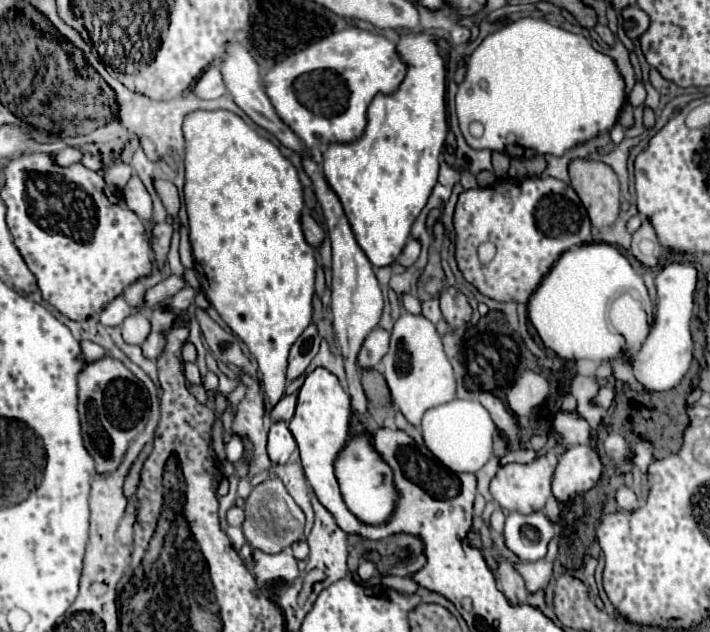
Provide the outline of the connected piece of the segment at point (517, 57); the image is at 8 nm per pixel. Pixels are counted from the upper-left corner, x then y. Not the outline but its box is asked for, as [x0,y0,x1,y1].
[455,18,625,160]

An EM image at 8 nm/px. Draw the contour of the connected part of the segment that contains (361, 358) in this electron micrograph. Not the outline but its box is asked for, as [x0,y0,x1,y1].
[357,328,391,368]

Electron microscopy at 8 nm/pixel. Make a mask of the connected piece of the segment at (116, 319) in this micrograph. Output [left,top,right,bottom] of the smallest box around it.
[99,296,131,326]

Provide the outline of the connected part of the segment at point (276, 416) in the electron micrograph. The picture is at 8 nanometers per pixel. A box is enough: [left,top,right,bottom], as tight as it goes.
[271,394,297,422]

